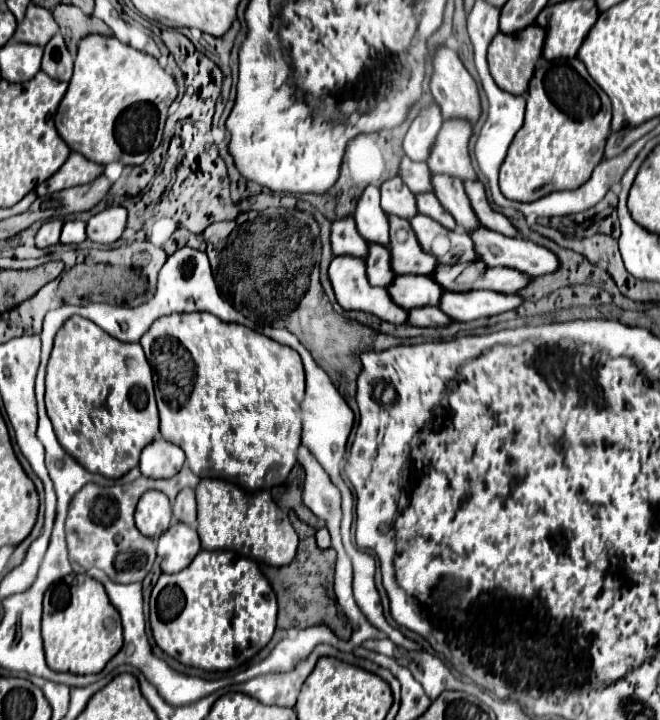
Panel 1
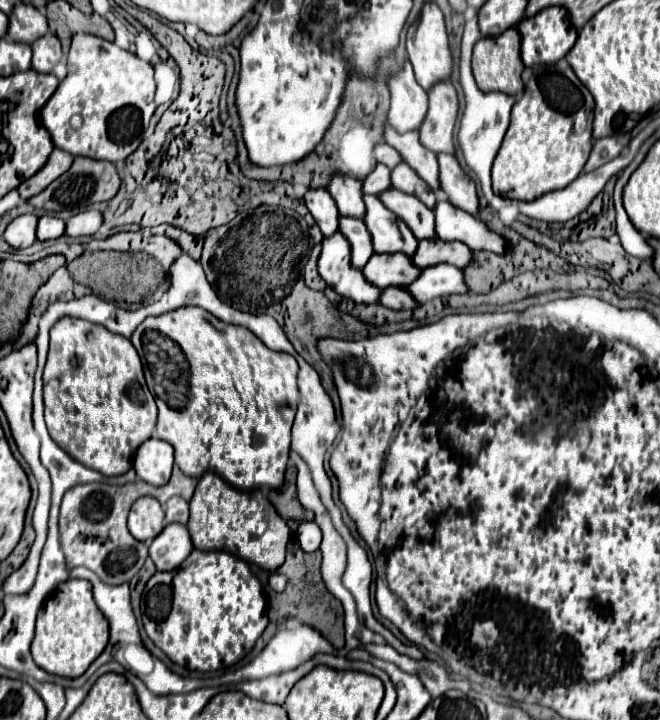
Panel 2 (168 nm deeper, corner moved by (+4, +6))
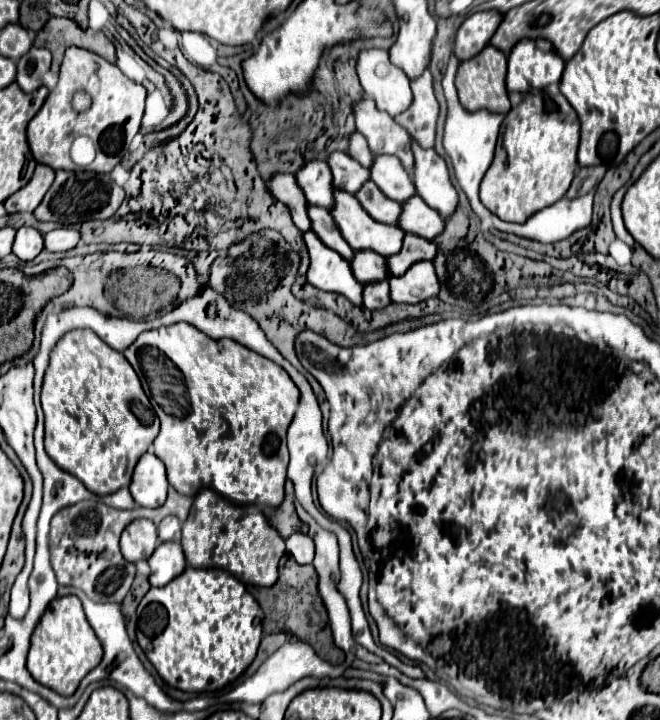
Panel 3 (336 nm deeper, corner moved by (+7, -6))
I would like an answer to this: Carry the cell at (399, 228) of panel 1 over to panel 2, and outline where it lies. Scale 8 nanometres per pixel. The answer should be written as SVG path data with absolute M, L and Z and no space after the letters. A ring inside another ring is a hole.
M365 194L363 202L365 202L363 222L371 234L373 250L381 254L403 252L407 256L413 256L413 252L417 250L417 238L413 236L409 226L401 218L393 216L393 212L389 212L381 204L381 200L377 200L377 196Z

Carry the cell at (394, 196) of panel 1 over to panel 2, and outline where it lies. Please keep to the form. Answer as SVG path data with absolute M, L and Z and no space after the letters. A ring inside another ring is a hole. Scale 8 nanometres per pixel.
M377 164L375 170L367 178L363 178L361 184L363 184L363 192L365 194L375 194L377 196L377 192L383 192L385 188L391 186L389 168L385 164Z

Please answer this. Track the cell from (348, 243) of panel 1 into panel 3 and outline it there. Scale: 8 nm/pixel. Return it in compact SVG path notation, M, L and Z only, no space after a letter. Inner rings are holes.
M276 174L274 180L270 180L266 184L272 192L272 196L280 202L284 202L290 208L292 220L294 224L302 230L308 232L310 230L310 216L306 216L306 196L302 192L302 188L298 188L298 182L294 180L294 176L290 174Z

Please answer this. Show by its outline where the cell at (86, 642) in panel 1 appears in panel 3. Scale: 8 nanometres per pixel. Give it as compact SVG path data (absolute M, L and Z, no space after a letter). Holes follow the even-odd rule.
M78 596L54 598L44 616L40 618L30 642L28 670L34 676L34 680L62 696L72 696L80 680L90 670L94 670L100 664L100 660L102 660L102 646L86 620Z

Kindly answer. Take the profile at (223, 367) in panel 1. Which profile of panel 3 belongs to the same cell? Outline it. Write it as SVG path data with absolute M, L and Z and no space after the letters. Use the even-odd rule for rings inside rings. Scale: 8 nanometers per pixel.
M178 322L174 326L162 326L158 330L146 330L142 332L136 342L132 346L128 346L124 350L126 360L132 364L132 368L136 370L136 374L142 380L144 392L152 404L152 408L156 410L158 418L160 418L160 434L154 440L154 454L166 464L166 472L168 472L168 482L186 496L194 496L200 488L214 488L218 494L222 494L224 498L230 498L238 504L266 504L266 506L280 506L280 502L284 500L284 482L286 482L286 466L288 466L288 448L286 448L286 430L294 418L296 406L298 406L298 398L300 392L296 388L296 384L290 380L290 376L286 374L284 368L280 368L278 364L262 358L260 354L252 352L250 348L234 342L234 340L214 340L210 336L206 336L204 332L200 332L198 328L194 328L192 324L186 322Z

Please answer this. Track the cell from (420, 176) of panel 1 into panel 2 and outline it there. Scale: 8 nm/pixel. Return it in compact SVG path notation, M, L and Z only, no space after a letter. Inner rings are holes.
M377 144L375 146L375 158L377 158L377 162L393 168L393 164L397 164L397 160L401 160L401 154L395 152L395 148L389 148L387 144Z

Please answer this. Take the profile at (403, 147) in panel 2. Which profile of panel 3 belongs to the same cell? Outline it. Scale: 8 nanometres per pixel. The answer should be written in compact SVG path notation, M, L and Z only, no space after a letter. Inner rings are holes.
M364 98L354 106L356 128L366 136L372 154L392 154L398 156L406 170L414 170L414 154L410 152L412 136L396 124L392 116L380 112L374 100Z

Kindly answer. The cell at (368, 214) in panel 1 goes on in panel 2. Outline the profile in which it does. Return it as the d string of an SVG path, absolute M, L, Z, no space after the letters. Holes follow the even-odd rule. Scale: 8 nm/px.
M333 174L331 182L325 188L331 198L335 200L339 212L343 216L363 216L365 214L365 204L361 204L361 182L345 176L345 174Z

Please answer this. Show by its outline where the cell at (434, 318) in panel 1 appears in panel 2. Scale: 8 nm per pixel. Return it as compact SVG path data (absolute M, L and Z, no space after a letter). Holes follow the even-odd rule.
M397 286L383 288L381 296L379 296L379 304L387 306L387 308L415 308L417 306L413 296L409 296L409 292L405 292L403 288L397 288Z

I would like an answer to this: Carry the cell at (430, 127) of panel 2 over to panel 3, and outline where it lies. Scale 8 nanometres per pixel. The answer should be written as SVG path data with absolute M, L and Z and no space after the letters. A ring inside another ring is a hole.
M426 70L418 80L412 82L412 92L414 92L412 106L406 112L402 112L396 118L396 122L402 128L406 128L422 148L434 148L440 104L434 94L430 70Z

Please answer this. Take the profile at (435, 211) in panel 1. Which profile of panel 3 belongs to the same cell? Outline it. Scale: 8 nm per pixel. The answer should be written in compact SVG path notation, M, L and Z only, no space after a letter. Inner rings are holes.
M376 156L374 166L370 168L372 180L376 186L396 202L410 200L410 196L416 196L414 192L414 180L408 176L404 166L396 156Z

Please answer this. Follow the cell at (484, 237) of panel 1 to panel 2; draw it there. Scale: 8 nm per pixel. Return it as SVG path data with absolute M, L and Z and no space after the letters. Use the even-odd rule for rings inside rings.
M439 200L433 208L433 214L435 234L441 236L441 240L459 240L471 250L505 250L505 240L501 236L489 232L489 228L485 228L485 224L477 220L477 216L453 208L453 204L449 204L447 200Z

